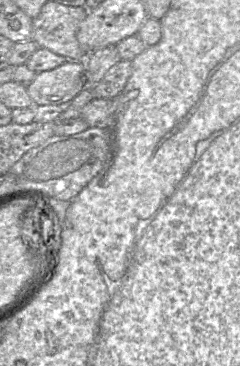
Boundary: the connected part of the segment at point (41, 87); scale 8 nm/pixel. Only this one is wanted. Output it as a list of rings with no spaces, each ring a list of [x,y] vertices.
[[[66,60],[62,65],[36,74],[35,79],[27,85],[27,92],[34,105],[67,105],[85,86],[84,61]]]

